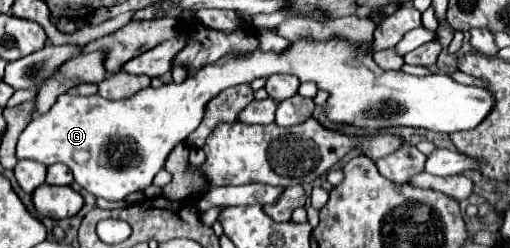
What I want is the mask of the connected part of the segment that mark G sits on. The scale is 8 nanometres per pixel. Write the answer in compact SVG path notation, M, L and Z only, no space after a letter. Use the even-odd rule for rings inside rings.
M300 38L300 40L292 42L292 46L288 46L286 52L282 50L282 54L262 52L262 50L252 50L252 52L238 54L238 56L226 54L220 60L202 66L202 70L186 76L186 80L180 84L168 82L168 84L162 84L160 88L148 86L146 90L142 90L138 94L124 98L124 100L116 100L116 102L104 100L98 94L88 96L88 98L62 94L46 114L36 116L24 128L24 132L20 134L18 144L16 144L16 158L18 160L36 160L46 166L62 162L72 170L74 180L84 190L92 192L98 198L124 200L128 194L140 192L152 184L152 178L156 176L156 172L164 168L164 160L168 158L170 150L176 144L184 142L184 138L200 126L206 104L212 98L216 98L222 90L226 90L230 86L250 84L256 78L270 78L272 74L294 74L296 78L300 78L300 82L314 82L318 86L318 90L326 90L330 94L328 102L324 106L324 114L330 122L350 124L350 126L366 128L366 130L382 130L382 128L390 128L390 126L412 126L412 128L424 128L424 130L432 130L432 132L452 134L458 130L476 128L494 106L492 94L480 86L462 86L462 84L454 82L448 74L432 74L432 76L418 78L418 76L408 76L402 70L400 72L382 70L374 62L372 54L374 54L372 42L350 44L344 38L330 38L326 42ZM118 140L134 142L134 148L132 148L134 156L132 156L132 162L126 166L112 166L110 158L108 158L108 146Z

